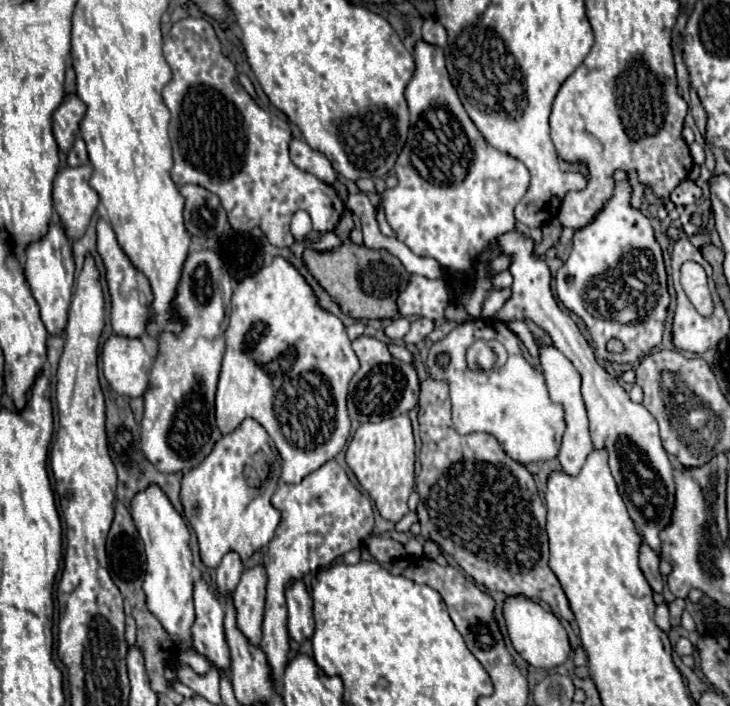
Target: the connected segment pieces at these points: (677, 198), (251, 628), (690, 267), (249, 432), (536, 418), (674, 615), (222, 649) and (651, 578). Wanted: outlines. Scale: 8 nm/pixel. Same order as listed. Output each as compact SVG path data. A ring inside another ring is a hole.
M684 179L670 194L670 200L676 207L678 205L692 205L700 197L702 197L702 189L694 181L690 181L690 179Z
M254 565L242 573L238 587L234 589L234 607L238 611L238 627L258 645L262 637L262 615L264 615L264 597L266 597L266 569L264 565Z
M684 263L680 269L682 273L682 287L690 299L690 303L698 309L700 315L710 317L712 315L712 299L706 283L706 271L698 263Z
M244 419L238 429L224 435L214 445L212 453L198 467L184 473L180 491L184 517L196 531L200 557L206 567L216 569L220 559L228 551L240 553L240 557L246 561L254 551L268 545L280 523L280 511L270 501L280 481L280 467L282 459L278 453L274 453L272 439L264 431L264 427L260 427L260 423L256 423L254 419ZM264 449L270 453L270 475L266 481L266 497L260 497L262 489L254 489L246 483L244 467L254 453L260 453Z
M476 319L458 325L444 339L436 341L430 347L426 367L430 371L430 377L448 381L452 399L452 421L460 435L476 431L490 433L504 445L504 451L522 465L554 459L558 455L562 433L566 429L564 409L562 405L550 401L544 375L522 357L520 339L506 327L506 323L498 319ZM478 339L498 339L508 351L506 365L488 373L470 371L466 365L466 349ZM436 353L450 353L448 369L440 369L434 363Z
M674 599L672 603L668 603L668 609L670 609L670 623L672 625L680 625L680 615L682 615L682 609L684 609L684 599Z
M198 579L194 583L194 607L196 607L196 619L192 625L194 649L206 655L216 667L228 669L230 655L222 625L224 609L204 579Z
M642 543L640 569L642 569L646 581L650 583L650 587L660 593L662 591L662 577L660 577L660 571L658 571L658 563L660 563L660 557L646 543Z

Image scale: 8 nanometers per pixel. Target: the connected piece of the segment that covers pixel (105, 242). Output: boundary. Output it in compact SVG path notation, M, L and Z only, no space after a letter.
M98 219L96 223L96 251L102 257L102 263L106 267L106 283L110 291L110 319L114 333L126 335L126 337L142 337L146 331L146 321L148 321L148 307L152 303L152 291L142 273L134 269L134 265L128 261L124 251L118 247L116 235L106 219Z

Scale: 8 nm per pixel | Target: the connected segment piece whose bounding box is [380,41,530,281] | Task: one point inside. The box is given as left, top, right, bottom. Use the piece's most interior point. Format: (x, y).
(455, 194)

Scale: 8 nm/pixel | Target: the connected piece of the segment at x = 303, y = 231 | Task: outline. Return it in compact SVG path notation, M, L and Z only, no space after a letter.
M296 211L296 215L292 217L292 225L290 225L290 231L294 235L296 241L304 239L310 231L312 231L312 221L310 221L310 215L306 211Z

